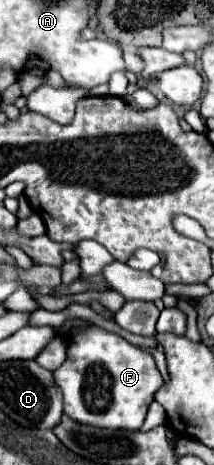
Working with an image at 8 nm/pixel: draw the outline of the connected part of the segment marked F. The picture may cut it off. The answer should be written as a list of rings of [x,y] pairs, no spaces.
[[[90,327],[70,339],[68,359],[54,371],[54,379],[64,395],[64,413],[72,421],[130,431],[142,427],[154,393],[162,385],[162,375],[150,353],[100,327]]]

